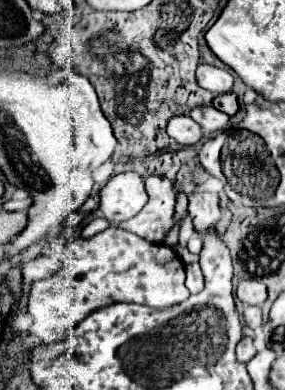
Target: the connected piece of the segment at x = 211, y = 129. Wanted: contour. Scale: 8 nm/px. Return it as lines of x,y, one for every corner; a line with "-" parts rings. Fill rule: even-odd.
214,106
194,108
194,110
190,112
190,116
202,126
202,130
204,130
206,134
216,134
216,132
224,130
224,128
228,126
228,122
230,122
230,116
224,114
224,112
220,112
220,110
216,110

